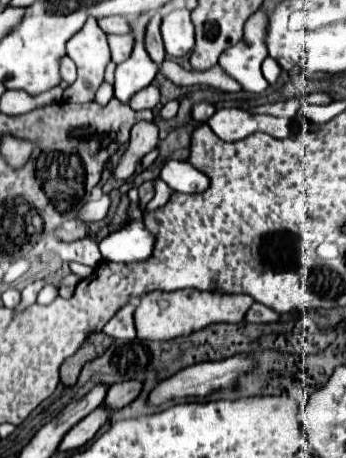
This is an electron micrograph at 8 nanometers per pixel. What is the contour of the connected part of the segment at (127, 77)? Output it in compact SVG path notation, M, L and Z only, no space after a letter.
M140 16L138 20L134 20L134 24L132 24L132 34L136 38L134 54L132 54L132 58L128 58L124 64L120 64L116 68L114 96L124 104L128 104L136 92L150 86L150 82L156 78L156 72L158 72L156 64L152 64L152 60L144 52L144 44L142 44L146 22L148 22L148 16Z

